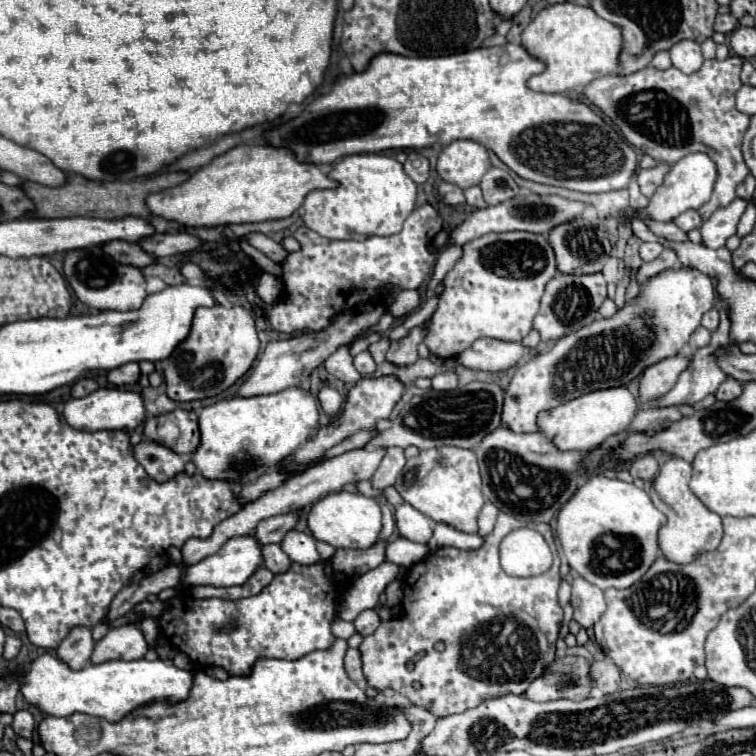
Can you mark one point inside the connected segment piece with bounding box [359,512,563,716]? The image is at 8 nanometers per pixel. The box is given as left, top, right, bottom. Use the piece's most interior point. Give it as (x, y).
(488, 627)

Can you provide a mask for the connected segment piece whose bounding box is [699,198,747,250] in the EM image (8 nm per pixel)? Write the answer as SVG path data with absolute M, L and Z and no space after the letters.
M735 198L727 208L721 208L721 210L715 210L713 216L709 220L705 220L701 224L701 238L703 238L703 246L707 248L723 248L727 238L735 234L735 228L737 228L737 222L745 210L747 202L741 200L741 198Z

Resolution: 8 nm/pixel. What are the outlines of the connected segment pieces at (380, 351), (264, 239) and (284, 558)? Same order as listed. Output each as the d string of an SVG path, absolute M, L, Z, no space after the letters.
M383 336L379 342L371 344L367 350L369 350L369 354L373 356L373 360L375 360L377 364L381 364L381 362L385 360L385 352L387 352L387 348L389 348L389 340L387 340L387 336Z
M249 234L249 236L245 236L245 240L251 244L251 246L255 246L257 250L261 250L265 256L269 256L273 262L283 262L285 260L285 256L287 256L287 252L275 242L275 240L271 240L269 236L265 236L265 234Z
M265 544L261 548L261 556L265 558L265 568L269 568L273 574L279 574L279 572L285 572L291 564L289 556L281 550L279 544Z

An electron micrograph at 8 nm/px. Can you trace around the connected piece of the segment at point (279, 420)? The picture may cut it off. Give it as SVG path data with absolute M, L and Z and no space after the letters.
M285 388L269 396L229 398L203 408L199 414L201 442L191 454L199 474L209 480L225 480L245 486L275 470L317 428L319 402L301 388Z

